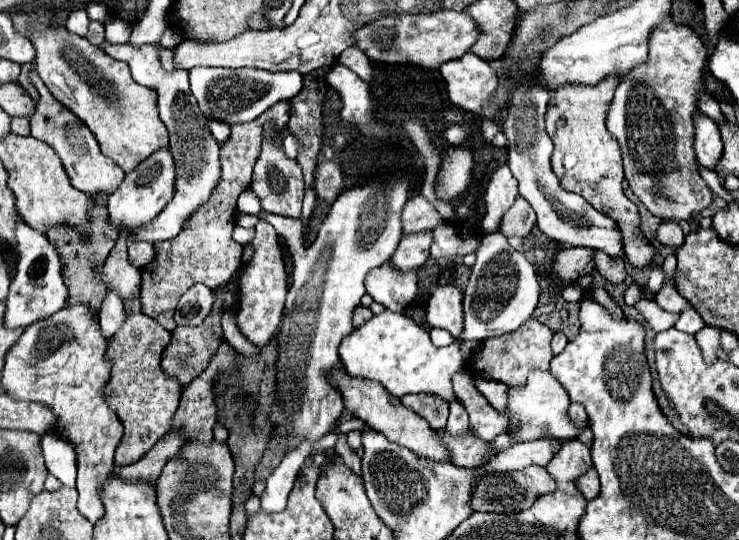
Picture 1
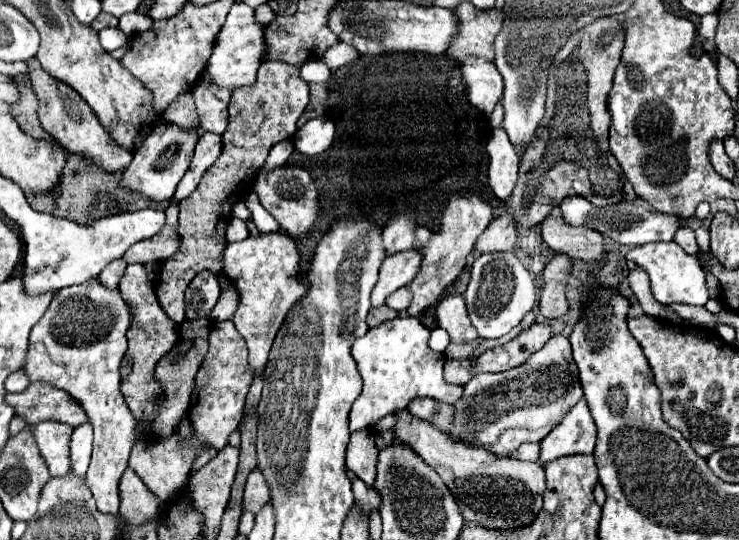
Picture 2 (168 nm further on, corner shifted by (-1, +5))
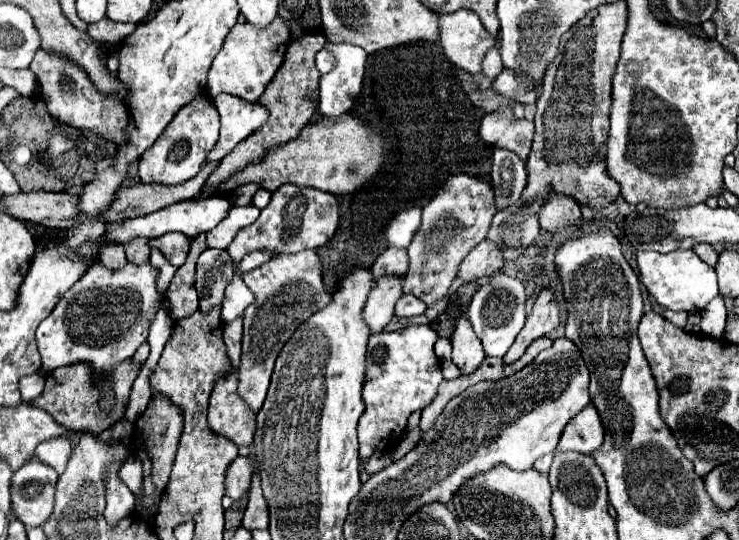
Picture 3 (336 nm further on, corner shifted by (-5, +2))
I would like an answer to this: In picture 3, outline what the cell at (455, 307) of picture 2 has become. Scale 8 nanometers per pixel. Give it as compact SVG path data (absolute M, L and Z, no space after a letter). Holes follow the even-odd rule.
M459 315L455 319L455 329L453 329L451 341L453 341L453 363L465 375L473 373L481 365L485 353L483 353L479 337L471 329L471 323L465 319L465 315Z

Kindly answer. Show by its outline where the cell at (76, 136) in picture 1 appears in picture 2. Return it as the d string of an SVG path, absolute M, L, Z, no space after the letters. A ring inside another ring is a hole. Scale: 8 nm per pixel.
M29 58L27 64L29 64L29 70L31 70L33 90L35 90L37 98L39 98L39 120L41 120L41 126L51 136L55 136L57 142L65 150L69 150L73 154L81 154L81 156L85 156L87 162L93 162L93 164L101 166L103 170L107 170L107 172L111 172L115 176L121 176L121 172L133 160L133 154L127 148L121 148L111 138L107 128L101 126L101 122L95 116L95 112L87 106L87 102L71 86L67 86L65 82L53 78L49 72L45 72L37 58Z

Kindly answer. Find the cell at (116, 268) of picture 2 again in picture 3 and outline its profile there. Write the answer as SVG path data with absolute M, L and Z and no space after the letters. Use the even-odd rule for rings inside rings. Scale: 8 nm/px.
M107 245L101 249L101 263L105 267L111 267L111 269L123 269L123 265L127 263L127 257L125 257L125 249L121 245Z

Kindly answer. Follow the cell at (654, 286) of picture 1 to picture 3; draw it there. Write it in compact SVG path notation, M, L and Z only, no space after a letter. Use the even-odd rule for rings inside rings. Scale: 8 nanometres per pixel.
M677 249L665 255L657 251L637 251L637 267L647 291L657 299L661 307L667 307L671 311L699 313L711 299L719 295L715 269L703 263L693 251Z

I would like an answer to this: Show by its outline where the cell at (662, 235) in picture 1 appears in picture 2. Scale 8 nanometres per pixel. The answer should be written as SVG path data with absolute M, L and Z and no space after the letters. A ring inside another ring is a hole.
M683 226L683 230L679 230L679 234L675 234L675 242L677 242L677 244L679 244L687 254L697 256L699 246L697 246L697 242L695 242L695 234L693 234L691 228Z

